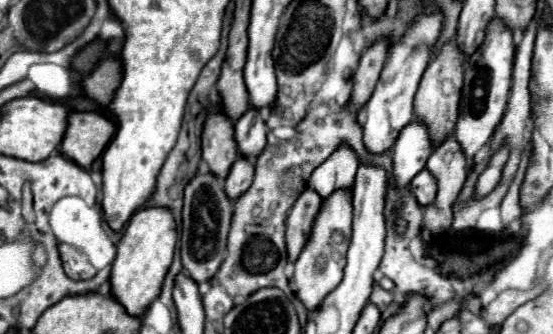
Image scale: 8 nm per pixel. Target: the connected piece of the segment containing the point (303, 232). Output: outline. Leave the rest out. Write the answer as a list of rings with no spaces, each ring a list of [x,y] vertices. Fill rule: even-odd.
[[[307,187],[299,199],[295,201],[295,205],[291,207],[291,213],[287,217],[287,251],[289,251],[289,259],[295,261],[303,249],[303,245],[309,239],[315,215],[319,213],[321,207],[321,197],[315,189]]]

